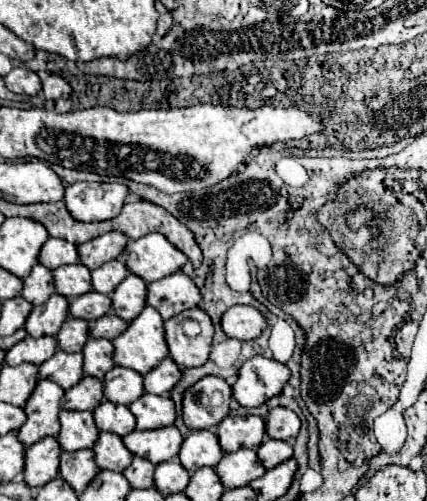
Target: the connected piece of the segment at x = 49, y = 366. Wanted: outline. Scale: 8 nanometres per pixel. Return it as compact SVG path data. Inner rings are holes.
M59 349L51 359L47 359L39 367L39 377L55 381L63 389L71 389L85 377L83 353L65 353Z

